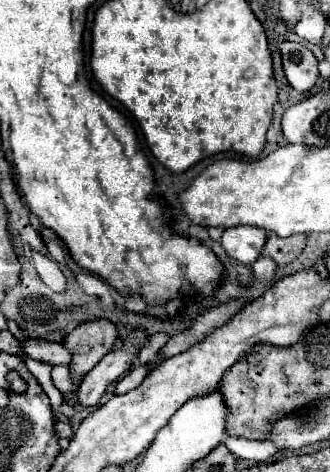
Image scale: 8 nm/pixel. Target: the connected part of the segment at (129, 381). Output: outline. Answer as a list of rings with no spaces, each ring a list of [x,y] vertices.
[[[148,363],[142,364],[142,366],[138,366],[138,368],[129,371],[123,379],[116,383],[115,393],[118,395],[124,394],[138,387],[147,376],[147,367]]]

